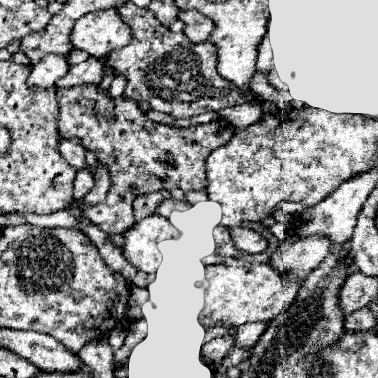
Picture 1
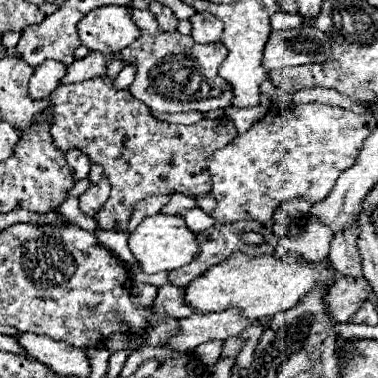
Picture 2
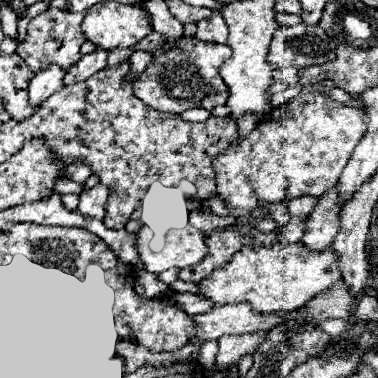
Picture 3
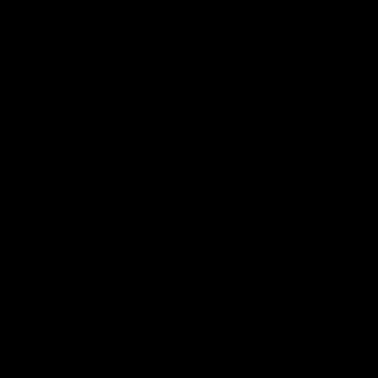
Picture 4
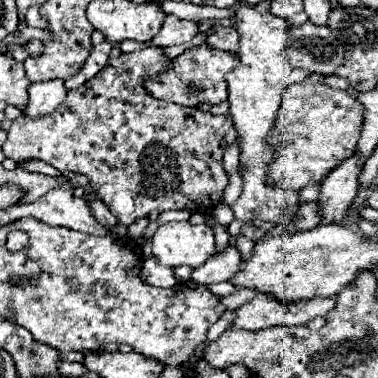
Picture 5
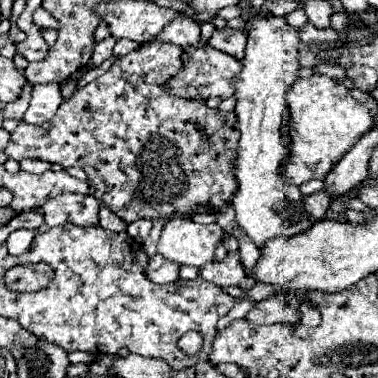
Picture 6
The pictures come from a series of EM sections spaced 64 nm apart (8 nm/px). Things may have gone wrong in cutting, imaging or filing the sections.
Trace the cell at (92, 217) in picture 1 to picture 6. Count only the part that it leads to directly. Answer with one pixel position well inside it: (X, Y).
(154, 156)

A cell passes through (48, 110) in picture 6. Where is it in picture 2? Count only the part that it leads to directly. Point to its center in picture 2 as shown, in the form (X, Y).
(49, 75)

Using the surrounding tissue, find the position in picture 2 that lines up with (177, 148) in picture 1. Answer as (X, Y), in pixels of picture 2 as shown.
(177, 148)

